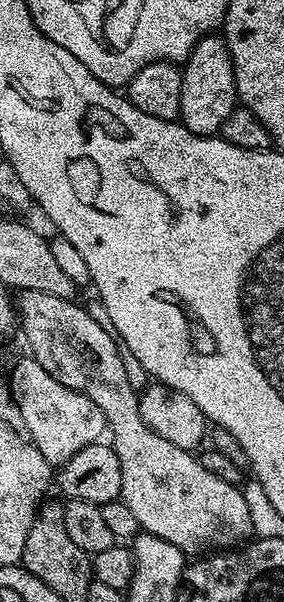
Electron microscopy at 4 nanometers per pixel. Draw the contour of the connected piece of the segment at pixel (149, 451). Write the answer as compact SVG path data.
M21 290L16 297L16 312L20 322L20 333L26 336L26 345L30 348L27 349L29 356L33 357L36 363L40 363L40 367L44 367L44 371L48 371L48 375L52 375L52 379L56 379L56 383L64 383L64 387L75 389L84 395L88 395L88 399L92 399L92 403L96 403L96 407L100 407L100 411L104 411L106 427L109 436L114 436L112 444L116 455L120 459L120 479L122 480L122 496L120 500L128 503L128 508L136 514L139 530L156 535L160 539L168 539L168 543L172 543L186 555L190 555L190 553L202 555L222 551L226 548L232 549L247 542L253 536L253 527L248 503L244 500L241 488L230 483L225 483L224 479L219 479L210 471L205 470L201 460L191 450L176 447L176 443L168 443L168 439L160 439L160 435L156 435L150 430L148 423L144 423L144 419L140 415L140 403L138 402L140 393L137 388L134 390L134 385L130 382L129 375L126 374L126 365L122 362L123 354L120 352L120 345L116 340L115 334L101 320L98 322L88 310L81 309L80 306L74 304L75 302L71 299L60 299L56 295L48 295L44 291Z

